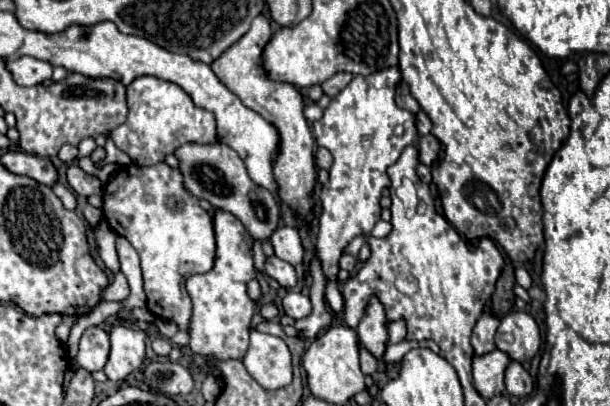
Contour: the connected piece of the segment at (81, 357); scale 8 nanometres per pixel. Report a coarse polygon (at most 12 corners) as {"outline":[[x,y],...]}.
{"outline":[[87,328],[73,358],[75,368],[103,370],[109,334]]}

